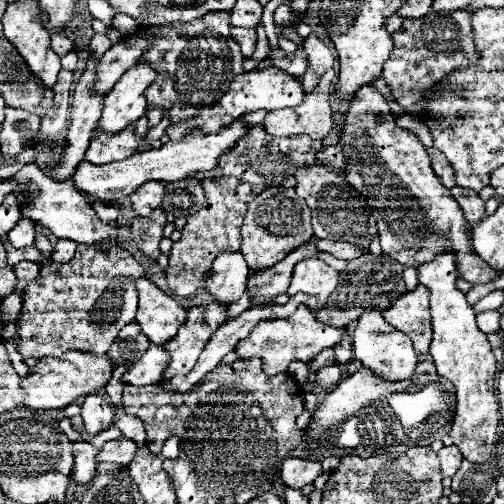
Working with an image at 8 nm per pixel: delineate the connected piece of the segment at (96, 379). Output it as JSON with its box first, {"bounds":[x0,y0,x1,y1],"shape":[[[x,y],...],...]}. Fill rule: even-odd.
{"bounds":[22,351,114,409],"shape":[[[68,351],[62,357],[40,357],[28,377],[22,379],[22,387],[28,395],[24,405],[32,409],[64,409],[74,401],[82,401],[90,393],[102,391],[112,379],[112,371],[114,363],[108,355]]]}

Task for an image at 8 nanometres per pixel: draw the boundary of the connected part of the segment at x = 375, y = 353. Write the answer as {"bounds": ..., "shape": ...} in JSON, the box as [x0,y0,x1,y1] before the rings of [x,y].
{"bounds":[352,310,418,381],"shape":[[[371,310],[364,313],[356,323],[352,331],[352,347],[354,347],[354,357],[362,361],[364,367],[372,369],[374,373],[382,375],[388,381],[400,381],[400,379],[410,379],[416,371],[418,365],[418,353],[414,351],[414,345],[408,335],[396,331],[389,325],[379,310]]]}

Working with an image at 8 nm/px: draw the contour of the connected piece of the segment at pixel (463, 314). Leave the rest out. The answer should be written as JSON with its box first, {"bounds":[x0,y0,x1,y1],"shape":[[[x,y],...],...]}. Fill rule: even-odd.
{"bounds":[418,251,500,463],"shape":[[[452,251],[438,253],[432,261],[418,265],[418,281],[430,289],[432,311],[432,343],[430,357],[436,363],[438,375],[450,379],[456,387],[456,417],[450,429],[454,445],[462,451],[464,459],[482,463],[496,447],[496,433],[500,427],[498,401],[494,389],[496,359],[486,333],[478,329],[474,307],[466,301],[466,293],[456,287],[460,277],[456,269],[456,255]]]}

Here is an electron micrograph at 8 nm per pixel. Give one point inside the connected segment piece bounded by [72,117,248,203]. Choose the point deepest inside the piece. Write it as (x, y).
(195, 153)

